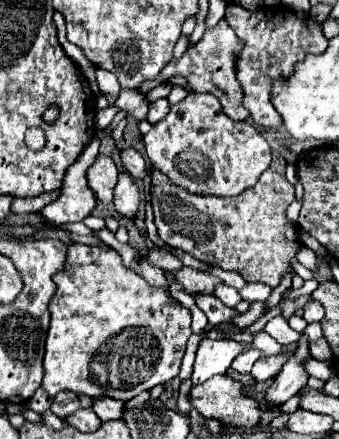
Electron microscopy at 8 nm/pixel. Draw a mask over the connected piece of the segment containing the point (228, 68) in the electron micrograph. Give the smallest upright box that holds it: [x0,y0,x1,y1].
[138,20,250,120]

